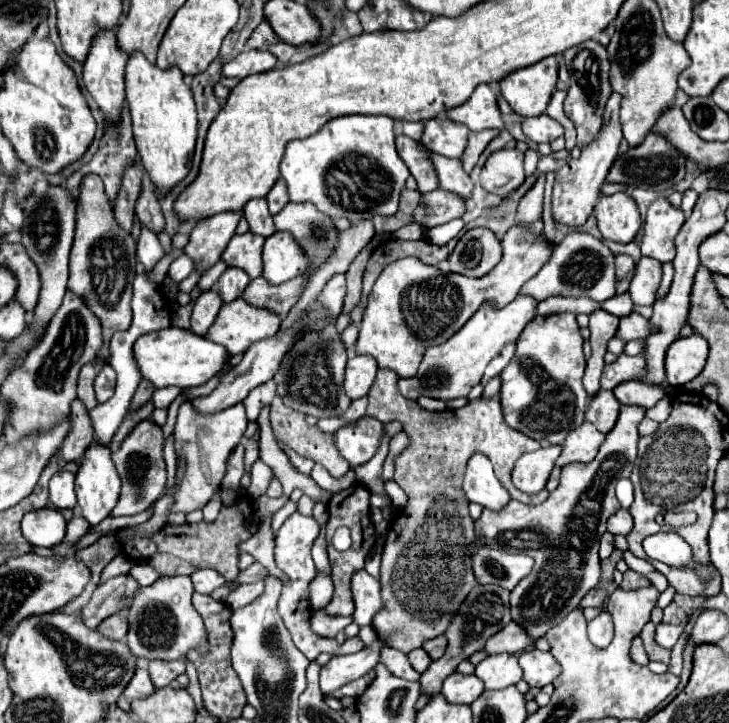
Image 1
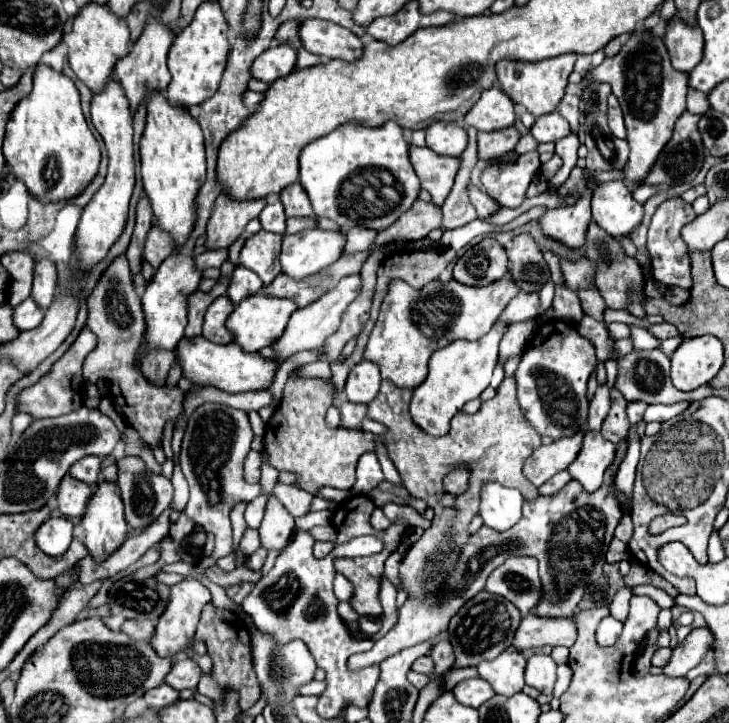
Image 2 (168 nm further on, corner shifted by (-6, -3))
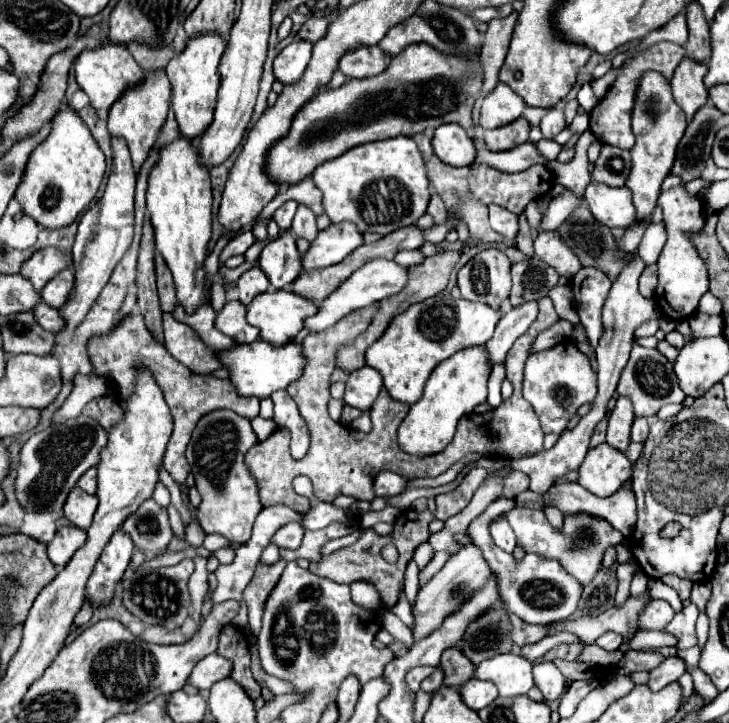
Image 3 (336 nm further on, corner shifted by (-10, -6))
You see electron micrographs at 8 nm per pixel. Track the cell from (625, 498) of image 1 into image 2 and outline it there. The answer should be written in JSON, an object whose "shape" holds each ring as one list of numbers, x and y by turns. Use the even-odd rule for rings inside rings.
{"shape":[[630,445,628,455,616,475,616,487,620,491,624,491,628,495,628,499,632,499,632,485,634,485,634,471,636,471,636,463,638,463,638,453,640,453,640,447]]}

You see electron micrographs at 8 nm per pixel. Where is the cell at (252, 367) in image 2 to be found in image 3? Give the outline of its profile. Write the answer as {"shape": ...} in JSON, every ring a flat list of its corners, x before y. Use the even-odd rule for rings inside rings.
{"shape":[[260,340,252,344,234,344,232,348,220,350,218,360,228,370,230,382,234,384,240,396,256,396,260,400,272,396,272,392,276,390,284,390,290,382,300,378,302,366,304,366,300,344,294,344,294,342,284,344,280,348,272,348,270,344,264,344]]}

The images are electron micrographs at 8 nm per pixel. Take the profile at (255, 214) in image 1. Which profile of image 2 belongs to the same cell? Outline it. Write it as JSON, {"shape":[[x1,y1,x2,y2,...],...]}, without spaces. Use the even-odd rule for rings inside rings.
{"shape":[[270,201,264,207,264,211,260,213,260,223,262,223,262,229,266,229,266,231,284,233,284,229,286,229,284,205,280,201]]}

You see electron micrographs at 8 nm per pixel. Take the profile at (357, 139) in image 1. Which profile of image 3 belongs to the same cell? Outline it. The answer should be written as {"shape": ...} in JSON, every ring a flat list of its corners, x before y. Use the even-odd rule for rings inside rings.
{"shape":[[408,136,354,146,352,150,316,166,310,176,324,194,322,204,330,220,348,220,356,224,360,232,386,236,398,228,410,226,426,212,430,200,424,158,416,142]]}

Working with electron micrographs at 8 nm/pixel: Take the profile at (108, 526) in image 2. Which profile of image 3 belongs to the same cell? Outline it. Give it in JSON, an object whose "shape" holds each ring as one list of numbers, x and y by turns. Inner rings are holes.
{"shape":[[118,528,112,534,108,546,102,550,86,586,86,598,94,604,94,608,100,608,112,600,114,582,120,580,126,572,132,552,134,544,130,536,122,528]]}

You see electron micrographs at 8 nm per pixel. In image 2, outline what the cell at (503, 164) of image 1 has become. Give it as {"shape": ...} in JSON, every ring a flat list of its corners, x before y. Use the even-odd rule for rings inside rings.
{"shape":[[536,151,524,153,518,159,520,161,506,165,490,163,480,175,486,193,502,207,518,207,526,199,530,181,540,171,540,159]]}

